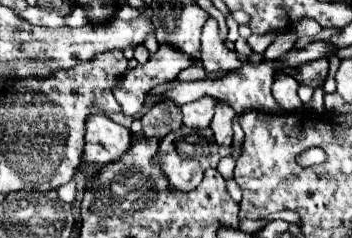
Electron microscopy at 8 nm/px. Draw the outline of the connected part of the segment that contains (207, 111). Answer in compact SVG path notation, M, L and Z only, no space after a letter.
M204 96L196 102L184 104L180 108L182 124L186 124L190 128L208 128L212 122L212 116L214 116L214 108L216 108L216 102L212 96Z

